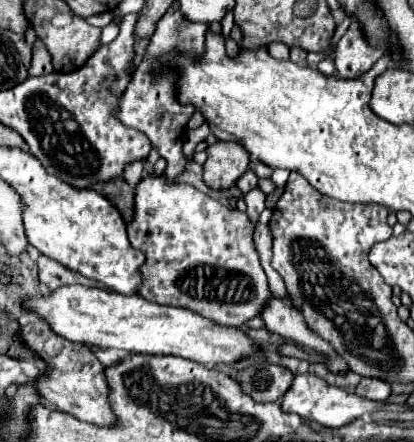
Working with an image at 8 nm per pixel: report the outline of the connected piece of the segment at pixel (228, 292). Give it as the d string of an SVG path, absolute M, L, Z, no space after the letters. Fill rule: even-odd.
M143 177L135 189L135 219L127 225L131 245L147 257L141 269L145 283L139 287L139 295L161 305L189 307L207 319L233 327L261 315L271 299L271 289L255 249L255 227L247 213L229 209L191 185L165 183L161 177Z

